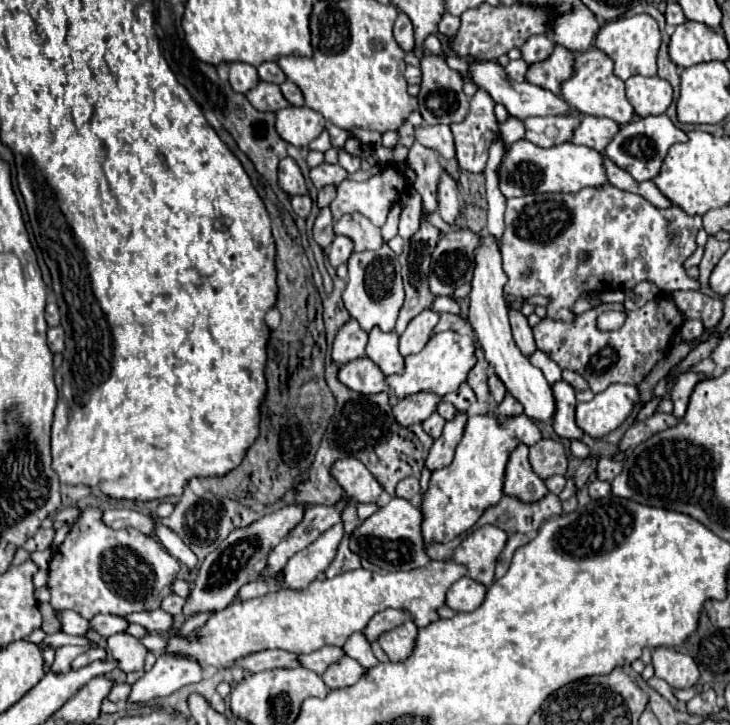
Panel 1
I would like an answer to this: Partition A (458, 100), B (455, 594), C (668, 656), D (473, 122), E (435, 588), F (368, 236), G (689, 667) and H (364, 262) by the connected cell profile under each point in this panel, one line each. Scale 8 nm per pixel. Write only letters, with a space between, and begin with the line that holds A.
A
B
C G
D
E
F
H

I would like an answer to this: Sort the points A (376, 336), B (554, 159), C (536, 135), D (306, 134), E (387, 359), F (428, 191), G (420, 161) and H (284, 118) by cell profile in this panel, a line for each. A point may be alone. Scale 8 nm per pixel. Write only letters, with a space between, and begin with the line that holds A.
A E
B
C
D H
F G

